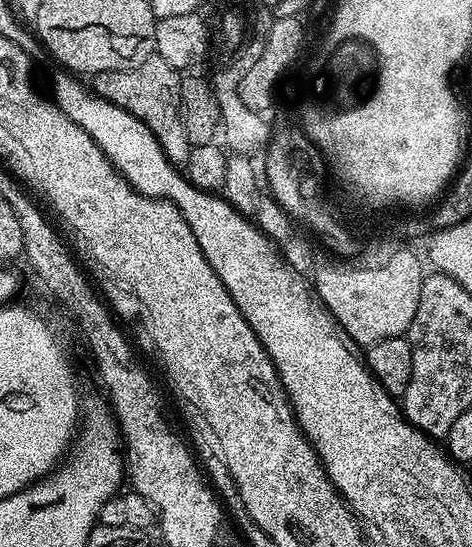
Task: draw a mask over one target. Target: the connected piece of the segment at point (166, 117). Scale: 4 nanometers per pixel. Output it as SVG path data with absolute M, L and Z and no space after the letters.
M152 56L144 63L131 69L117 69L93 74L88 85L94 96L102 97L108 103L136 115L156 135L164 155L175 167L188 163L191 151L190 130L184 116L184 89L178 86L179 74L160 56Z

